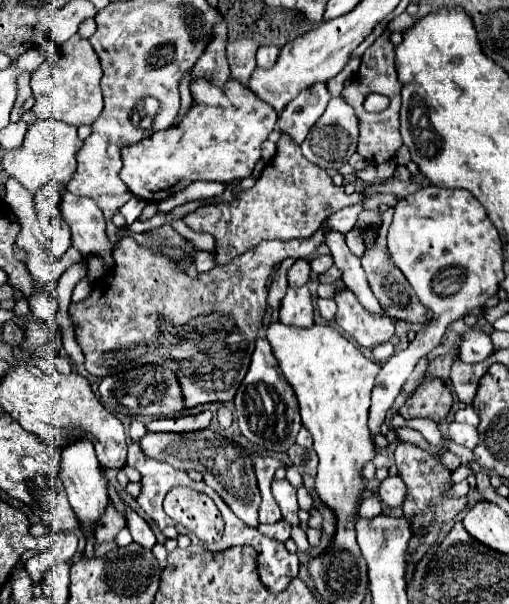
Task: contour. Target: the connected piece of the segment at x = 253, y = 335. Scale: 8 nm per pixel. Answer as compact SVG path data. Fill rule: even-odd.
M126 238L114 248L114 266L102 278L94 280L92 292L78 304L70 304L70 314L80 322L76 340L86 356L86 370L96 378L152 364L172 370L182 388L184 406L206 402L230 402L246 376L252 342L258 338L262 316L266 312L266 282L272 270L268 244L260 242L252 250L236 256L220 270L210 270L190 278L168 256L150 254L136 240Z

